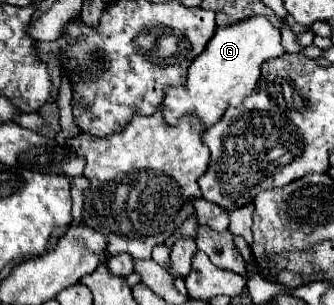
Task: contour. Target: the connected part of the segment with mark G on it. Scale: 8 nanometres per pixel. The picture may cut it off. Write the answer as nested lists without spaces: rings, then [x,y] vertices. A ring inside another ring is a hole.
[[[253,16],[249,20],[217,28],[207,48],[191,62],[187,82],[165,90],[163,114],[167,124],[175,124],[183,114],[195,114],[203,118],[207,126],[213,126],[229,106],[239,106],[255,90],[261,64],[283,54],[285,48],[281,46],[281,32],[267,16]]]

